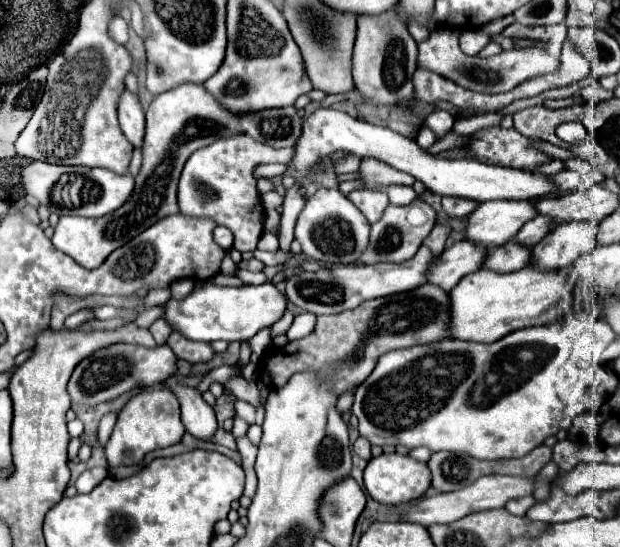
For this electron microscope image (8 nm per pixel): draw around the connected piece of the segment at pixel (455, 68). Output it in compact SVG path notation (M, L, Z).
M435 29L431 31L429 39L419 43L419 67L433 71L445 79L451 79L453 83L477 91L477 93L505 93L513 89L515 85L523 83L525 79L531 79L535 75L551 73L557 69L557 59L551 57L547 51L531 47L531 49L513 49L513 51L501 51L499 55L493 55L489 59L481 57L469 57L459 49L459 31L455 29Z

